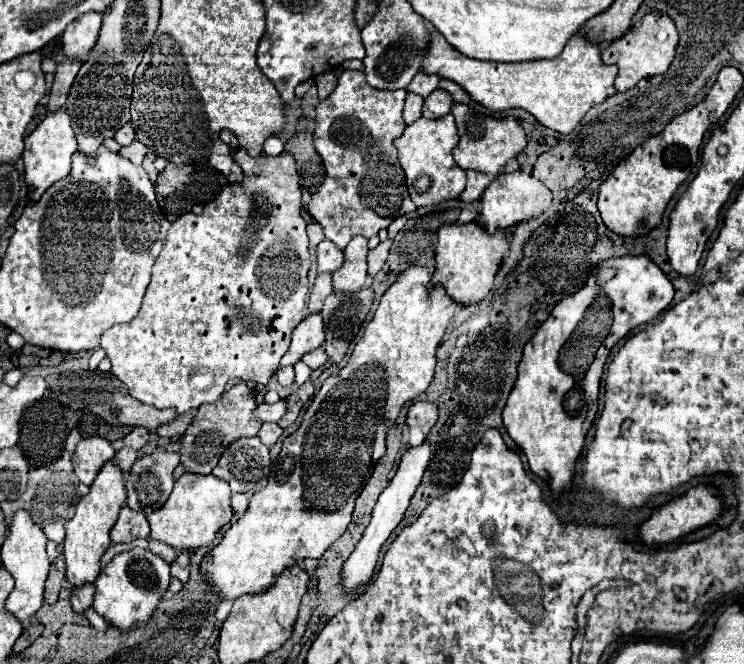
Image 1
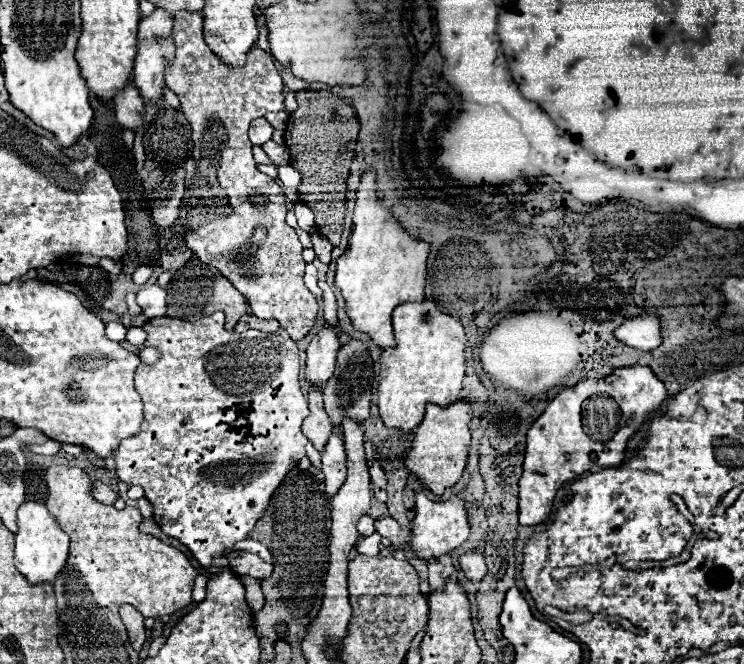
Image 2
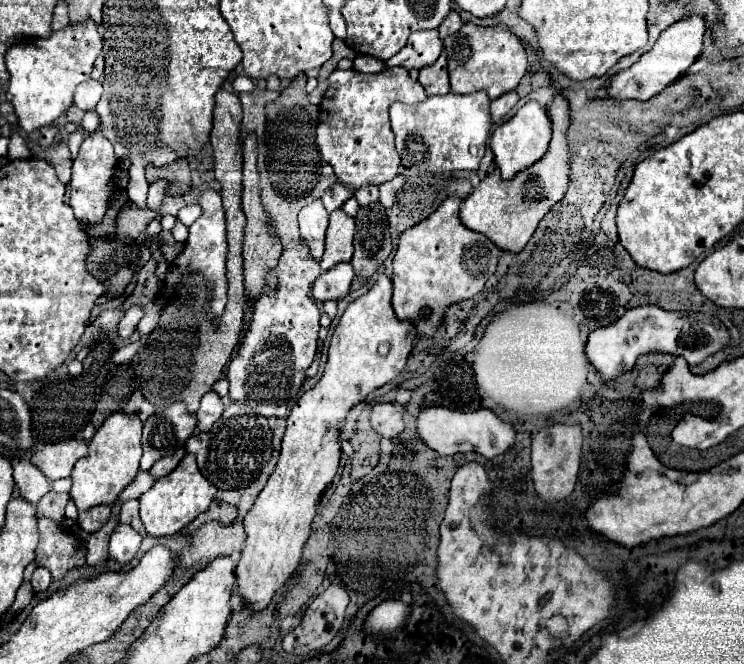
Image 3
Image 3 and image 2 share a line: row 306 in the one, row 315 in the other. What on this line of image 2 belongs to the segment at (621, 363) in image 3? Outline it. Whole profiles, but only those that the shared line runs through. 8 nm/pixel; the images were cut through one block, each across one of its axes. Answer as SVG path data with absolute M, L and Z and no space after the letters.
M654 312L628 318L628 320L624 320L624 324L620 324L614 330L614 336L620 342L624 342L624 344L628 344L632 348L638 348L638 350L654 350L662 342L660 318Z

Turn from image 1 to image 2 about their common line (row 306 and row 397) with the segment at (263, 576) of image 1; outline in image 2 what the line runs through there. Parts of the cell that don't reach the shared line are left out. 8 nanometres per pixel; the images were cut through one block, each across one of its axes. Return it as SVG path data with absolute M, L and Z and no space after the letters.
M428 300L400 304L394 310L392 324L396 348L388 348L380 356L378 410L388 428L412 432L422 422L426 404L432 402L446 408L458 400L466 370L466 334L456 318L438 312L434 302Z

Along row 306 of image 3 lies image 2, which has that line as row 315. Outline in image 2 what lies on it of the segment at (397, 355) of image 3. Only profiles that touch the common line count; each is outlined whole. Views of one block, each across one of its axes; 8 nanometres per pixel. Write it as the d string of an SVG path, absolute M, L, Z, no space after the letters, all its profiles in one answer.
M368 170L358 186L354 208L354 228L346 252L336 262L334 286L340 288L346 300L346 314L358 332L368 334L376 346L394 348L392 312L404 302L424 300L426 260L430 244L410 238L376 198L376 172Z

